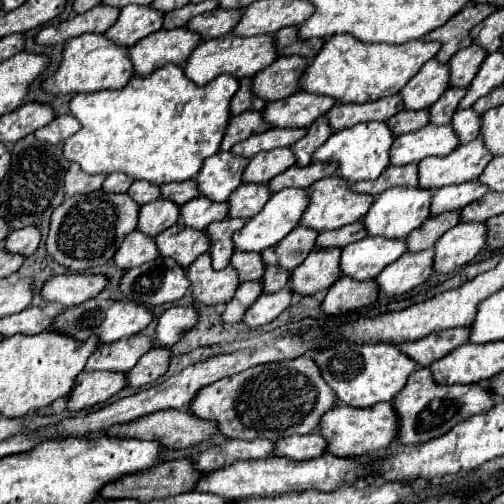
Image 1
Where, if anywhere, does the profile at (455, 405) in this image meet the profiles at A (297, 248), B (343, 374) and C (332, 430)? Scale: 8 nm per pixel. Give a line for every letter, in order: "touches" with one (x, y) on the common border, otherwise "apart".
A: apart
B: touches (405, 383)
C: touches (398, 421)

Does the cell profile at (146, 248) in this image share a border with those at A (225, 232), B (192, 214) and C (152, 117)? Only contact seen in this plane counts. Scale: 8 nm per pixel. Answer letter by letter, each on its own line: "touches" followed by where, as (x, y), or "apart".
A: apart
B: apart
C: apart

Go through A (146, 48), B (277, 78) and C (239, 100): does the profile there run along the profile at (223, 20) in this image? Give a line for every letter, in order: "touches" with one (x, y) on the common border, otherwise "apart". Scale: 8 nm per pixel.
A: touches (193, 32)
B: apart
C: apart

